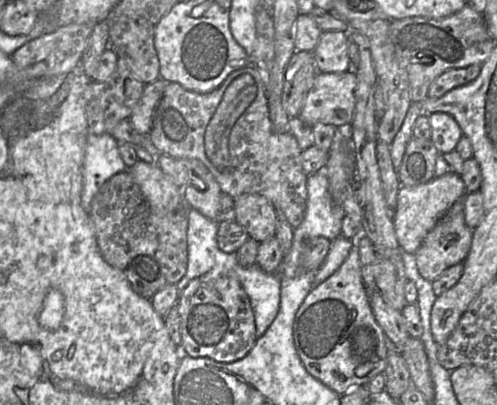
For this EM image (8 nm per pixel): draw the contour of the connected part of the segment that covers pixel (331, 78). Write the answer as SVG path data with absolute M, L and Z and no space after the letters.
M354 70L317 72L299 117L310 127L316 123L350 126L355 111L357 77Z

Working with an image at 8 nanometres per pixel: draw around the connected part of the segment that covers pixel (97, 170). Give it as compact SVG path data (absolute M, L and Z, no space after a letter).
M89 133L82 169L82 207L89 213L92 200L104 182L126 169L129 168L124 163L118 141L112 134Z

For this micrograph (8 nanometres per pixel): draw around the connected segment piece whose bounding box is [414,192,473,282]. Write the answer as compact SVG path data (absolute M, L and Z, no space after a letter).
M467 192L452 205L414 253L420 275L430 282L438 278L447 268L463 262L470 251L473 229L469 228L465 222L466 195Z

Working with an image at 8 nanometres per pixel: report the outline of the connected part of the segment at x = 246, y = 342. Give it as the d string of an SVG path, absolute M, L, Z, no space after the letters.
M211 270L191 280L179 293L182 355L234 362L245 357L257 341L250 299L233 272Z

